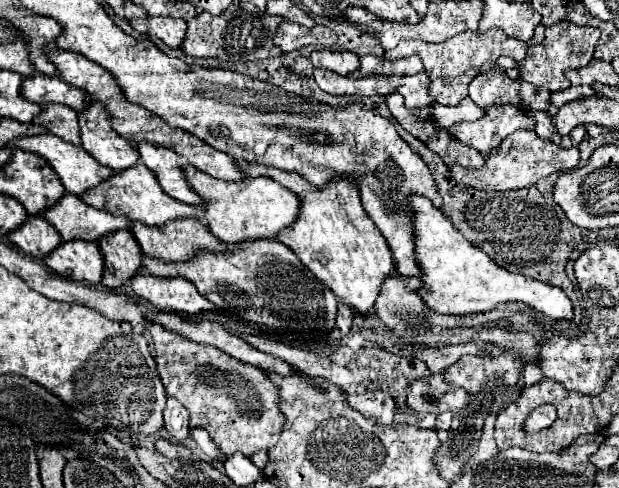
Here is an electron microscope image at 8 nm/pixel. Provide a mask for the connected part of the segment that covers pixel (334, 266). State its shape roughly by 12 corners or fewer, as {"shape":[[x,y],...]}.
{"shape":[[244,161],[300,197],[276,241],[360,315],[396,275],[352,181],[318,189]]}

